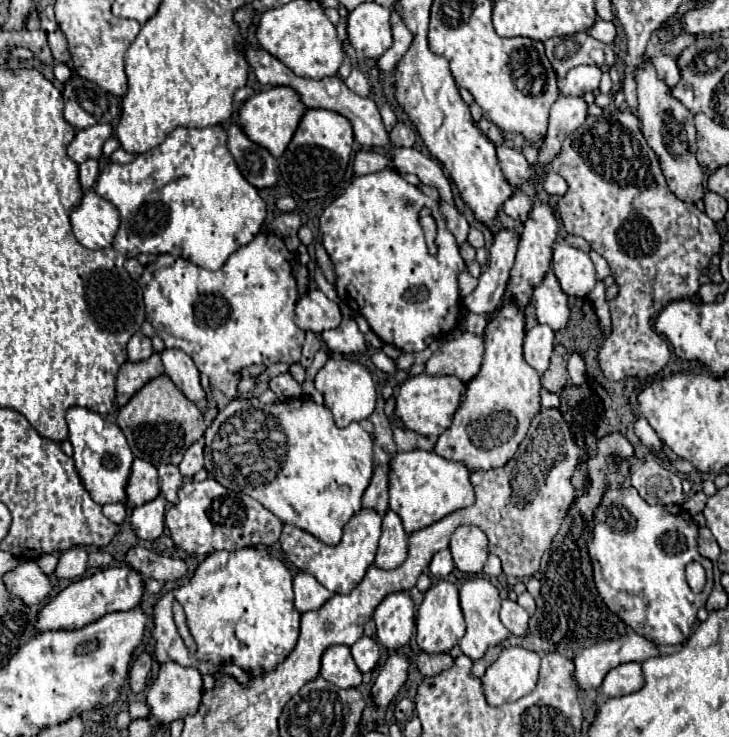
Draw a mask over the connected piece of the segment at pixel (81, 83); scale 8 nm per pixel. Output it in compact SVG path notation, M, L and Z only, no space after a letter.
M76 73L66 81L62 95L64 119L78 131L96 123L114 123L120 117L120 99Z

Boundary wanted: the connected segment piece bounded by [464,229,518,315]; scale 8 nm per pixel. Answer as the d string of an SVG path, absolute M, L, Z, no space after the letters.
M500 229L494 235L494 245L490 247L490 267L486 267L480 275L478 287L464 299L468 311L476 315L492 315L498 311L514 265L516 245L518 237L508 229Z

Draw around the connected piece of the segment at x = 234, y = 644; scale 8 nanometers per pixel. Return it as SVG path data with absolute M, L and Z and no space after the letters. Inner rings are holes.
M252 547L238 549L238 551L216 551L208 555L206 561L200 563L200 567L194 571L194 575L190 577L186 585L166 593L154 605L152 637L156 639L156 655L160 657L160 663L166 659L174 659L182 665L194 665L202 673L210 671L214 677L220 675L216 671L216 665L218 665L216 661L220 659L222 661L232 659L242 669L250 669L254 673L270 671L270 667L284 661L284 657L294 649L298 631L300 631L300 611L296 611L294 607L292 573L284 567L280 559L270 557L266 551L258 551ZM172 601L184 601L184 613L188 619L188 627L198 645L196 653L190 653L178 635L178 629L172 617Z

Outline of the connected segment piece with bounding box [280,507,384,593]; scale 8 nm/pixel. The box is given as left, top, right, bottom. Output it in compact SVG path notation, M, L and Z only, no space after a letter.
M370 507L360 509L358 513L352 515L352 519L344 527L342 541L334 547L324 545L320 539L314 535L294 527L294 525L284 525L282 535L280 535L280 545L286 557L302 571L312 573L326 589L332 593L350 593L360 579L364 579L366 569L374 563L376 551L378 551L378 539L382 531L382 515L378 511L372 511Z

